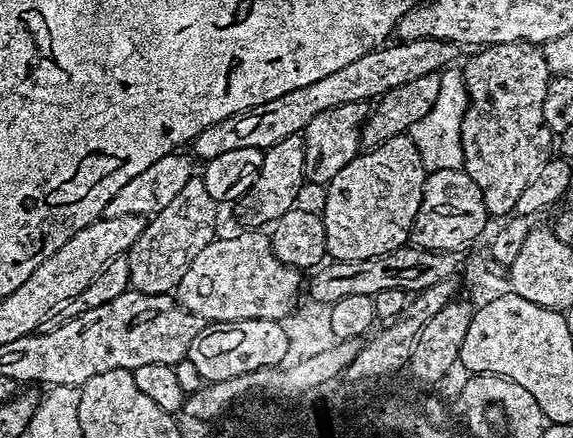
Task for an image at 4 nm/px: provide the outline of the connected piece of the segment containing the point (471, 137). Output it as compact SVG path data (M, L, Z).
M505 42L495 46L483 46L475 49L471 54L474 55L466 63L461 63L460 66L462 79L466 85L467 100L462 121L462 166L467 176L472 180L472 184L476 184L476 188L480 188L480 196L484 200L487 215L506 214L505 216L510 216L514 214L516 200L520 200L524 188L528 188L528 180L532 180L532 176L536 176L536 172L540 172L540 168L544 168L544 164L552 157L552 135L548 124L544 124L544 95L548 93L548 84L552 75L546 63L545 53L533 42Z

